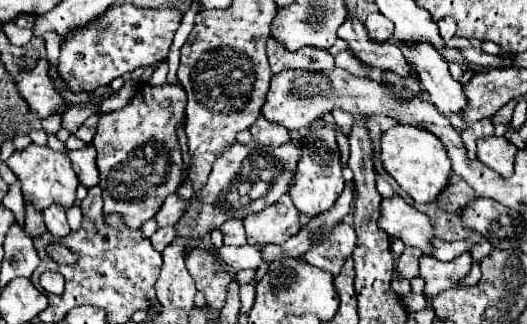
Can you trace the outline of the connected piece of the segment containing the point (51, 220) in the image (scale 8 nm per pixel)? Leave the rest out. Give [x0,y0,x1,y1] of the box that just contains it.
[43,204,71,236]

